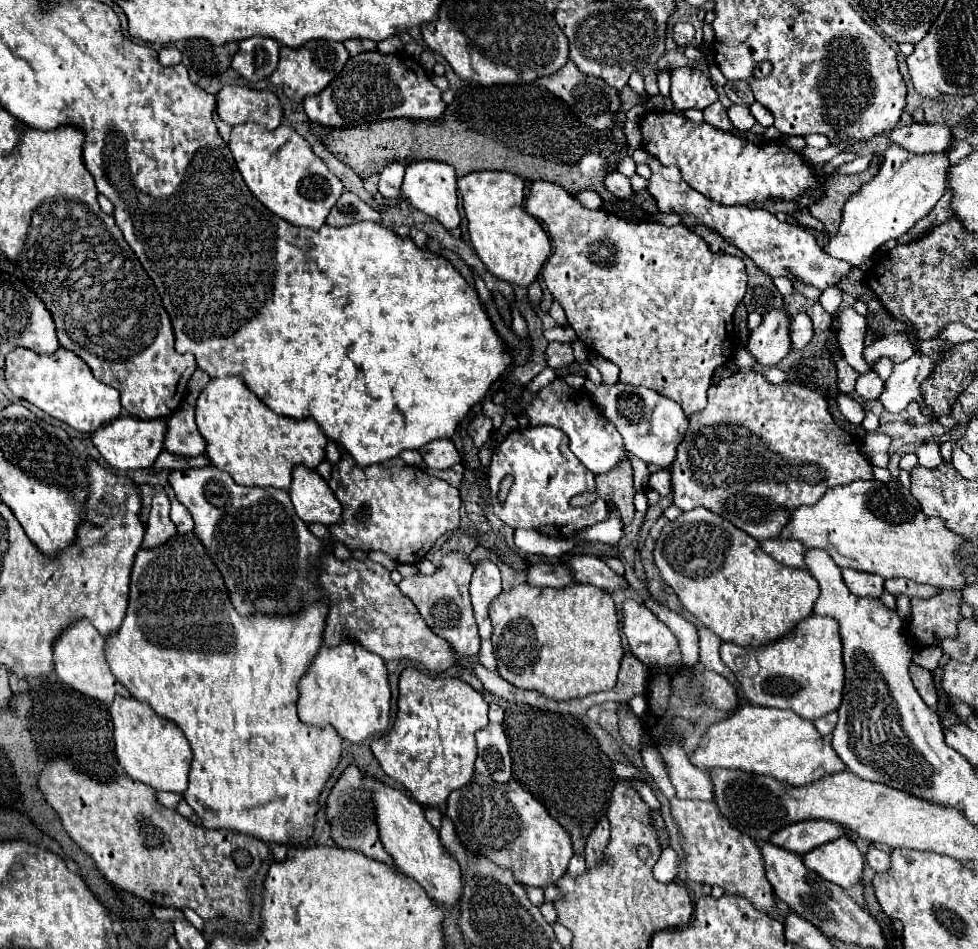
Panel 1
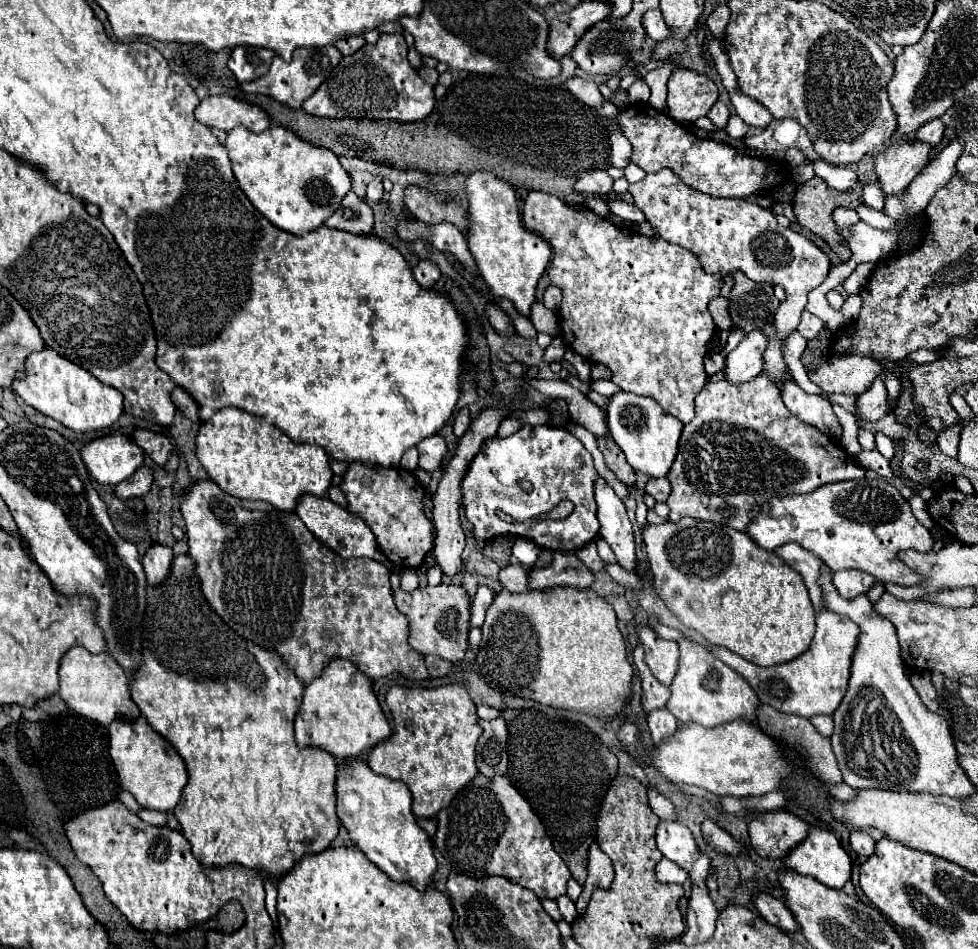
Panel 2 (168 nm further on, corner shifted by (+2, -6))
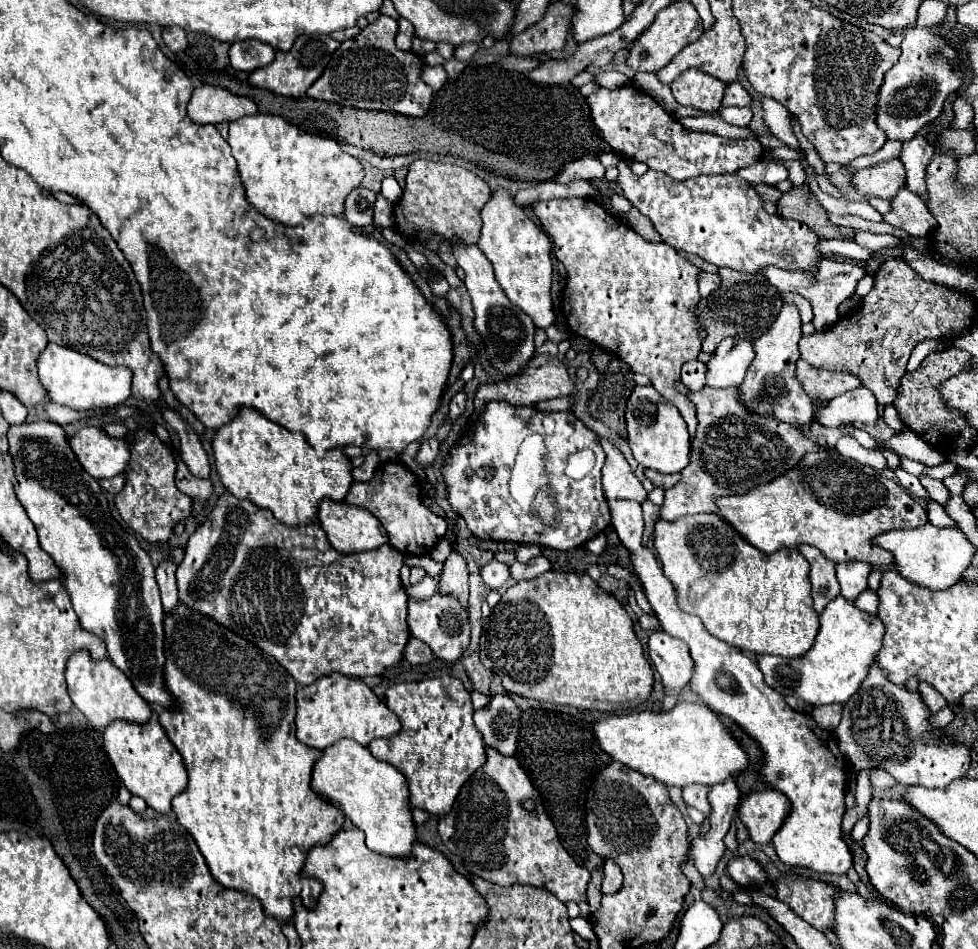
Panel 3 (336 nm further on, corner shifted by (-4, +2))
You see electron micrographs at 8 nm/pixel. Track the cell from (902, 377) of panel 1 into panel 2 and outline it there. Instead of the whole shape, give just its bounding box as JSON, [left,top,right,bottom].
[856,376,888,420]

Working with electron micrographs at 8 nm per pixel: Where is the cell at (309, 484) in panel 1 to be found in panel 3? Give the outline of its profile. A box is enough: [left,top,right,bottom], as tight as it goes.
[318,500,386,554]

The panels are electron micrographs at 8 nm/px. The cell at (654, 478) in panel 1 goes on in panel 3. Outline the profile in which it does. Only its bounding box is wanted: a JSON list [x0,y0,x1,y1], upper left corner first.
[644,470,680,490]

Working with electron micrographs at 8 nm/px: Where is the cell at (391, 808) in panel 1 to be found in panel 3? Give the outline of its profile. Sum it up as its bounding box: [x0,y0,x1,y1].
[312,740,416,858]

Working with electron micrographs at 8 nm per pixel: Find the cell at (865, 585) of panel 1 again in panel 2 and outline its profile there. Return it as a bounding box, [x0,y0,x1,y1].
[834,570,876,598]

